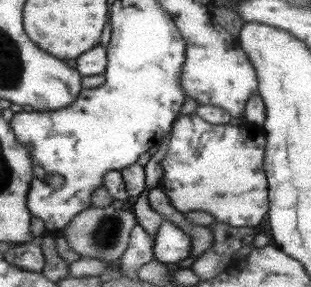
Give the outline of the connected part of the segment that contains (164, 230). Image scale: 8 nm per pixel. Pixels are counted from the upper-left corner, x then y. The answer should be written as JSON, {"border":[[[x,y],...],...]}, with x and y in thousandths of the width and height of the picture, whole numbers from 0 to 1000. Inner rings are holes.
{"border":[[[534,763],[514,780],[498,836],[498,895],[524,920],[579,916],[614,892],[614,829]]]}

